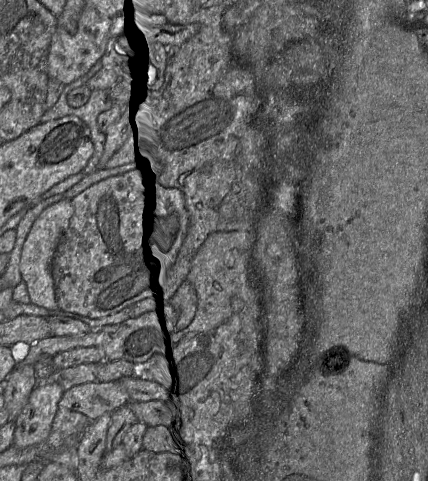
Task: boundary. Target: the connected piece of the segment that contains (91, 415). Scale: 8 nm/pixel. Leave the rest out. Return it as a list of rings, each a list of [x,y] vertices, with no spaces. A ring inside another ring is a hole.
[[[97,380],[74,386],[63,392],[59,406],[79,412],[89,421],[127,403],[127,395],[118,381],[99,382]]]

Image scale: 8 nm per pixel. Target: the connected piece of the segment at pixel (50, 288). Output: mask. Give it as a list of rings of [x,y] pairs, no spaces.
[[[63,199],[49,205],[34,221],[21,252],[19,270],[26,284],[30,303],[50,311],[59,310],[51,272],[52,260],[57,245],[67,230],[73,214],[74,207],[70,200]]]

